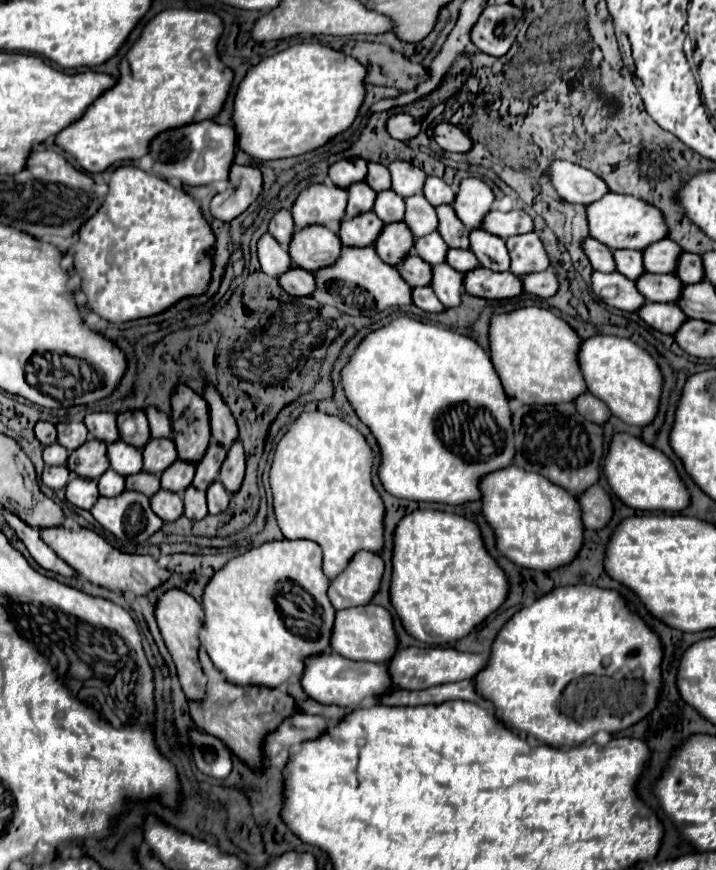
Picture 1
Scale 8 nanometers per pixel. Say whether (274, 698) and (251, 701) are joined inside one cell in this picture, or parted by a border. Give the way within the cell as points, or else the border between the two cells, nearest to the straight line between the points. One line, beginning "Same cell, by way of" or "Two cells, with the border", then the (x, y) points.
Same cell, by way of (263, 698)

